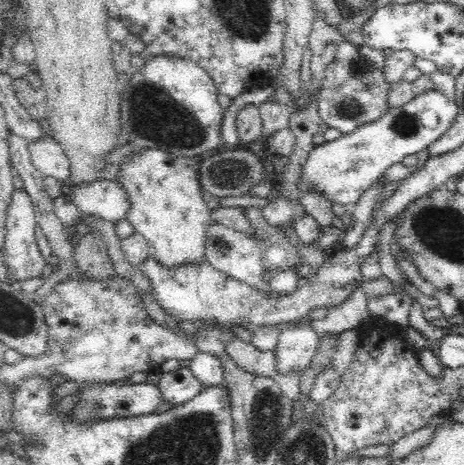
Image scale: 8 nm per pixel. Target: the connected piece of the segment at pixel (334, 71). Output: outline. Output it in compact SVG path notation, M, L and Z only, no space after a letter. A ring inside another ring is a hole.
M346 40L339 45L317 92L318 113L329 128L350 134L364 124L378 121L391 108L386 98L394 84L384 80L384 58L385 50L354 46Z

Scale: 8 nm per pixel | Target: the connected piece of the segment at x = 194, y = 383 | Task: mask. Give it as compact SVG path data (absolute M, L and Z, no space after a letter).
M181 366L173 371L162 373L157 387L164 401L176 406L188 402L206 388L188 367Z

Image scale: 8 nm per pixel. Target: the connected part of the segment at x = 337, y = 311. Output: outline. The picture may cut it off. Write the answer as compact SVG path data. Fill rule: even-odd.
M356 288L354 292L348 294L348 298L342 304L328 308L326 318L309 319L307 324L319 334L323 332L340 334L358 328L372 318L367 308L367 300L366 294Z

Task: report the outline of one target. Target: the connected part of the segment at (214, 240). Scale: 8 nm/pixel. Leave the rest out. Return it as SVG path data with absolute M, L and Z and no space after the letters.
M212 222L208 227L205 240L205 255L207 262L214 268L240 282L249 284L252 288L266 293L273 293L269 282L263 275L266 271L262 265L262 247L255 237L227 226Z

